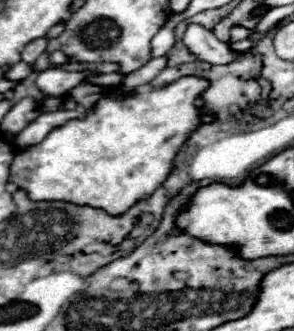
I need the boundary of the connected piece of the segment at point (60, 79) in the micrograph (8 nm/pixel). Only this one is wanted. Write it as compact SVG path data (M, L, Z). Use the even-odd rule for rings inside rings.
M52 66L48 70L38 72L36 86L42 92L42 96L62 96L68 90L76 88L88 74L90 72L66 72L62 68Z

